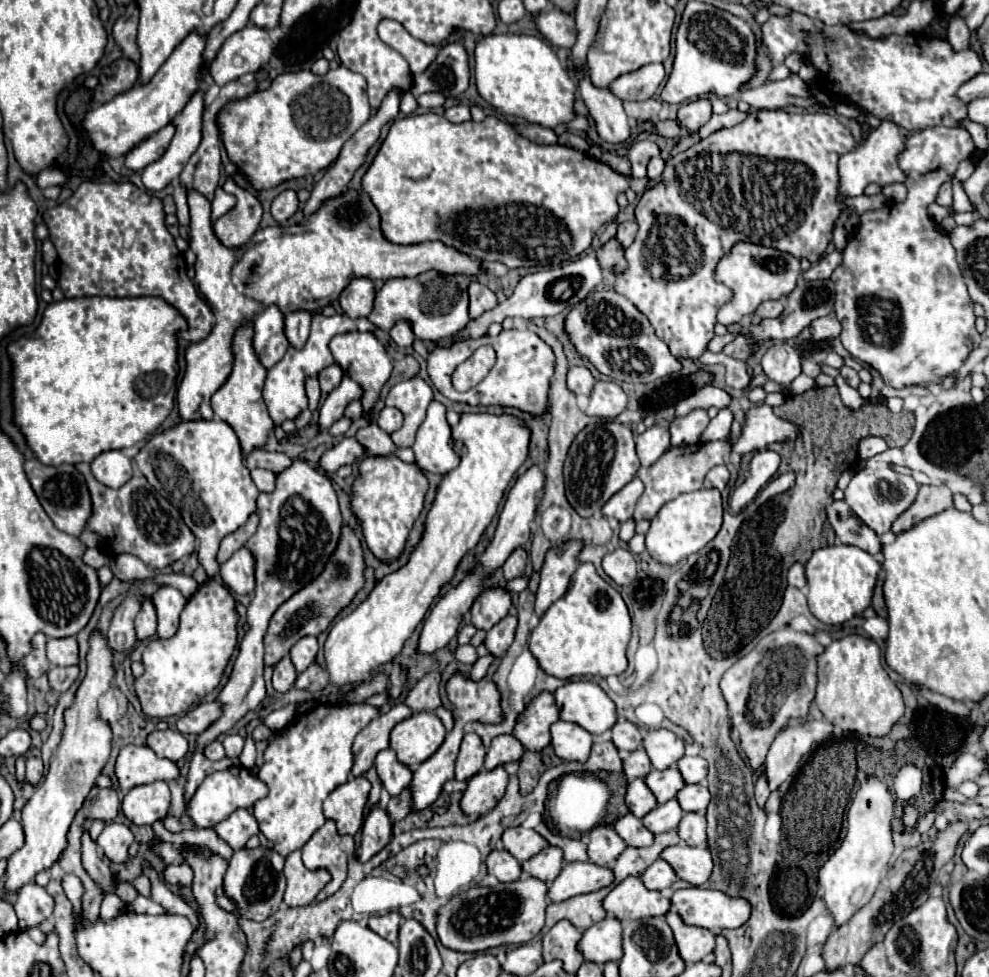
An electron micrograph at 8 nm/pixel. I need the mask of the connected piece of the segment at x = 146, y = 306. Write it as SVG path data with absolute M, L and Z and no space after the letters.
M81 297L81 299L63 299L47 305L43 319L35 333L25 335L7 345L7 355L13 363L11 385L13 385L13 421L25 437L27 447L43 465L61 465L61 463L91 463L99 453L109 449L123 449L135 443L143 443L169 415L175 405L175 379L177 379L177 329L185 331L185 319L163 299L159 297L135 297L135 299L113 299L113 297Z

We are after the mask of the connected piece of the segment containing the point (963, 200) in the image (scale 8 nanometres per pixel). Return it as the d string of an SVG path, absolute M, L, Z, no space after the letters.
M953 179L951 187L953 187L953 209L955 211L971 211L971 201L963 189L963 183Z

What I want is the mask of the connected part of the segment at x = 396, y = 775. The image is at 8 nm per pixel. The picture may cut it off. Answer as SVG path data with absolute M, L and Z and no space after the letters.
M383 749L381 753L377 753L375 769L377 769L377 775L379 775L383 787L389 791L391 797L399 795L411 783L409 767L401 765L397 761L393 749Z

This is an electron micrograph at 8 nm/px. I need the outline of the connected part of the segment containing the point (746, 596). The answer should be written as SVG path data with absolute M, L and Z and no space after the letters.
M813 387L801 395L791 395L781 407L773 407L773 413L777 413L777 417L785 415L787 421L793 421L801 429L797 441L793 441L793 445L801 447L795 449L795 455L789 459L791 463L787 463L787 469L793 469L797 479L787 492L761 505L735 537L725 583L717 591L703 623L703 641L713 657L737 653L777 615L787 587L787 569L797 561L807 563L813 551L821 547L821 515L825 515L827 505L833 503L831 495L837 487L837 475L849 469L857 459L857 443L861 437L879 433L889 447L903 447L911 439L915 425L913 413L891 413L887 405L879 401L863 403L861 409L853 411L843 405L837 387Z

